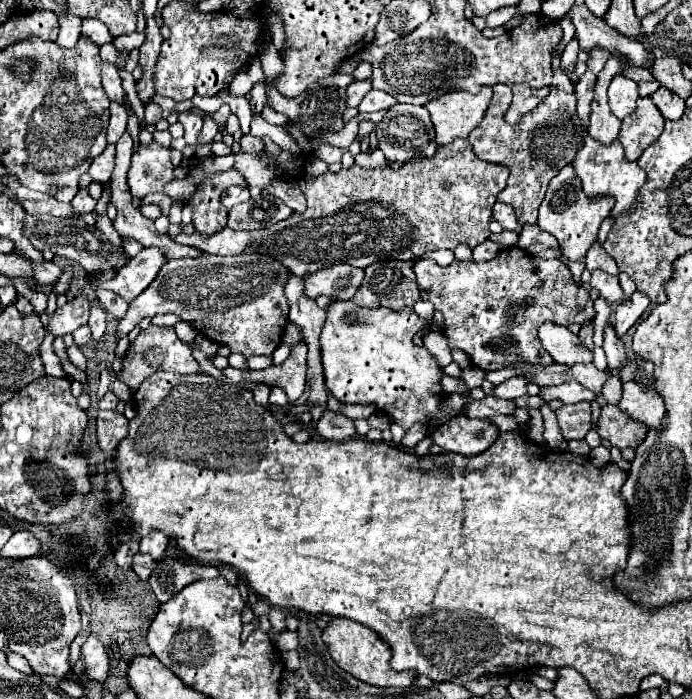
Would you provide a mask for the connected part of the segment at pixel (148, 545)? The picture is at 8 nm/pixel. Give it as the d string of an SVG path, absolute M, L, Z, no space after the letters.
M155 530L155 532L151 532L151 534L141 538L141 552L143 554L151 554L151 558L157 560L157 558L163 556L163 552L167 548L167 542L169 542L169 536L159 532L159 530Z

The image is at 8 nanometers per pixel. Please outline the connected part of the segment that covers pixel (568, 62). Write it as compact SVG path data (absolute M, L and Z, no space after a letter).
M573 38L569 44L567 44L567 48L565 48L565 52L563 52L563 56L561 56L561 68L569 74L569 78L573 78L575 82L577 82L577 76L573 74L573 66L575 66L575 62L577 62L577 52L579 52L579 44L577 44L577 40Z

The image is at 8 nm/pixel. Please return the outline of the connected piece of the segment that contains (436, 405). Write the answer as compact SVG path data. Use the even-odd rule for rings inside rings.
M335 300L327 308L327 322L325 330L321 332L321 358L323 358L323 370L329 392L343 404L373 404L377 410L385 412L393 418L405 432L421 422L429 430L435 430L443 424L449 424L453 418L459 416L457 410L449 408L449 394L441 386L441 378L445 372L441 370L439 362L425 346L413 344L413 336L417 332L429 332L435 328L435 320L421 318L413 308L403 310L389 310L389 308L359 308L357 304L339 302Z

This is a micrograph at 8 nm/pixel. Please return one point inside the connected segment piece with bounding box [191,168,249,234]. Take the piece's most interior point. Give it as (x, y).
(208, 214)

